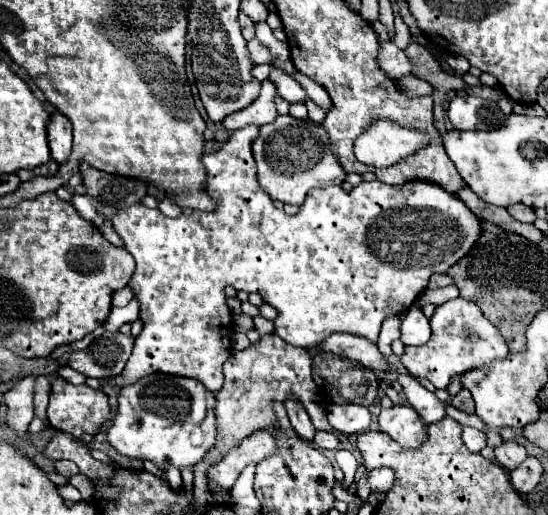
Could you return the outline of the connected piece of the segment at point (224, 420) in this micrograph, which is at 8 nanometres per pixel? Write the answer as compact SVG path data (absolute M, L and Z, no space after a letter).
M266 334L258 344L248 346L242 352L234 352L224 364L226 382L216 394L216 418L218 418L218 440L210 448L208 458L216 462L224 458L238 440L246 438L256 430L270 430L276 424L272 414L274 402L284 402L288 396L298 396L310 414L316 430L330 432L332 426L326 420L326 396L312 380L312 358L304 348L294 348L286 344L278 334Z

